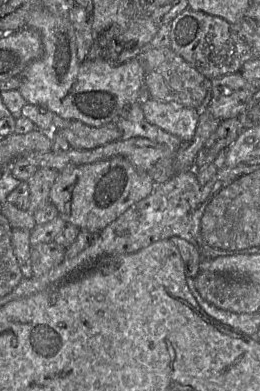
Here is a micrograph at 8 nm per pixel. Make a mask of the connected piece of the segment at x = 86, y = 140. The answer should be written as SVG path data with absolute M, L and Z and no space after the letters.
M71 121L69 126L52 131L64 137L72 149L87 150L119 140L121 131L115 121L99 127L89 126L80 121Z

